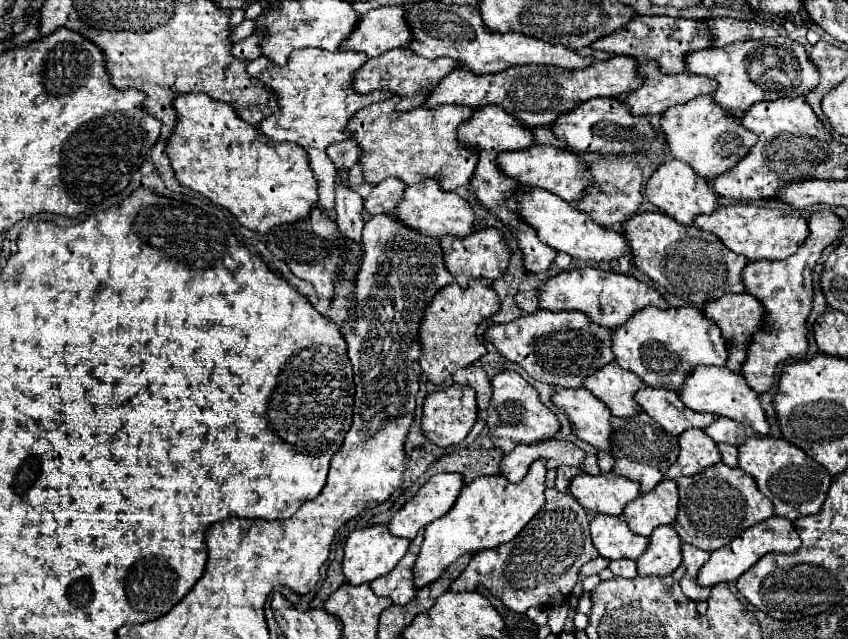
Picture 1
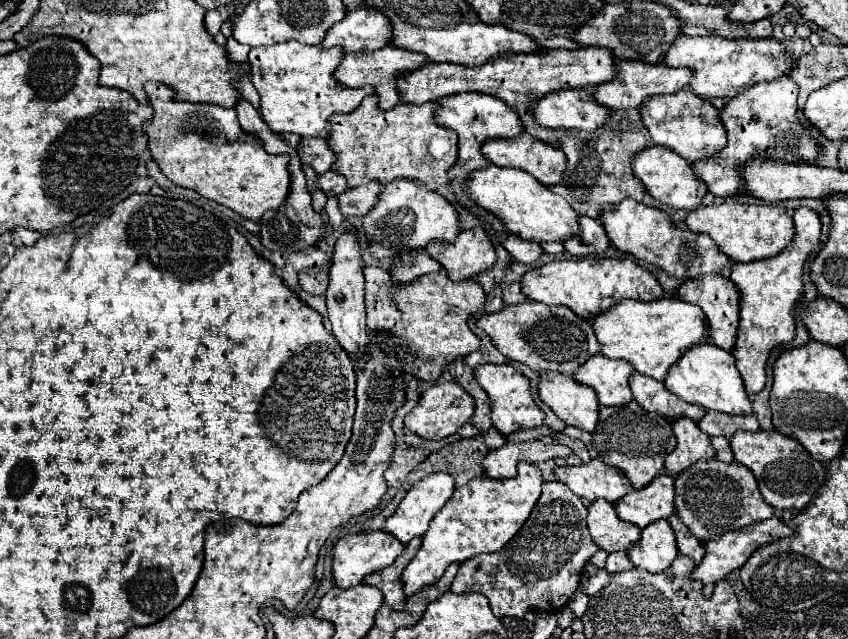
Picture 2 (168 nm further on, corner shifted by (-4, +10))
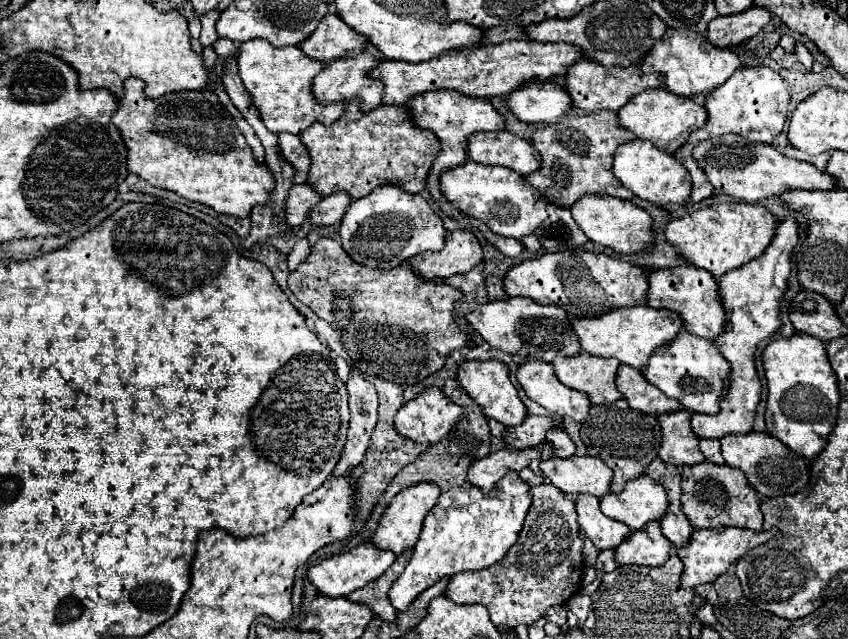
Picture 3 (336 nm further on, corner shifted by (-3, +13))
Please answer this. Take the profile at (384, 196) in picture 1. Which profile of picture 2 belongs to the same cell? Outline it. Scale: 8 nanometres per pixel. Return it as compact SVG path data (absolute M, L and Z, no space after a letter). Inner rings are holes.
M374 181L374 183L360 185L360 187L354 187L354 189L340 193L338 195L338 207L340 207L342 217L344 219L356 217L356 215L364 217L372 209L372 203L376 203L380 189L382 189L382 185Z

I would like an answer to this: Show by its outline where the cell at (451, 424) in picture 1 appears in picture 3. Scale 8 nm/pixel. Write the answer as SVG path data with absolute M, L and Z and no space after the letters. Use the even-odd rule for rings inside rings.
M429 386L427 390L423 390L417 398L409 400L395 416L395 426L397 432L415 440L415 442L423 442L423 444L435 444L439 442L443 436L449 434L449 430L459 422L459 416L463 416L463 408L459 408L455 402L451 402L441 388L437 386Z

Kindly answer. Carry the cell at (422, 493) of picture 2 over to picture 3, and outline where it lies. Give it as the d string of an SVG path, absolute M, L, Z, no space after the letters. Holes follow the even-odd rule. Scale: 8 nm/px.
M421 482L421 484L415 484L415 486L409 486L407 490L399 492L399 496L395 496L395 500L387 506L385 514L381 516L379 520L379 526L371 538L371 542L379 548L387 548L387 550L393 550L397 556L405 550L405 548L411 548L417 538L419 538L419 532L423 528L423 520L425 516L429 514L429 510L437 504L437 498L441 494L441 488L433 482Z

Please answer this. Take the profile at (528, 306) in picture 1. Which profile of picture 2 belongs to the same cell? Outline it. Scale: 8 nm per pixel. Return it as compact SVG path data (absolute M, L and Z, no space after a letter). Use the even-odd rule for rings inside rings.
M514 281L514 283L502 283L500 285L502 287L502 299L504 299L504 303L522 303L522 301L526 301L526 297L524 297L524 293L520 291L520 283L518 281Z

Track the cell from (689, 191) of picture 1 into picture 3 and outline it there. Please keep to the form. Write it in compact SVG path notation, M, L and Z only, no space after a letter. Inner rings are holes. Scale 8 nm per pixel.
M633 140L633 142L619 146L615 152L613 174L623 186L633 190L635 196L639 196L651 204L657 204L657 206L667 206L669 202L687 204L689 196L691 196L691 176L683 168L683 164L679 164L679 160L675 160L675 156L659 150L657 146L653 146L647 140Z

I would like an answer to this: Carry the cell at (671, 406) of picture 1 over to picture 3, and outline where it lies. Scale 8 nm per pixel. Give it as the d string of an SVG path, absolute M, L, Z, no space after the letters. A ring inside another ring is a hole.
M627 364L619 366L617 388L627 398L631 408L641 410L645 414L665 414L665 412L677 412L683 408L675 398L665 396L661 390L649 384L639 370Z

